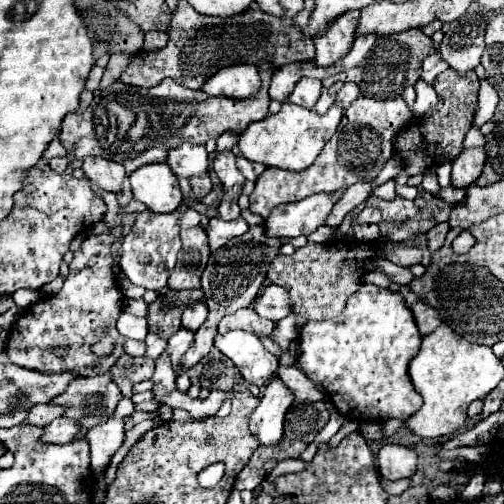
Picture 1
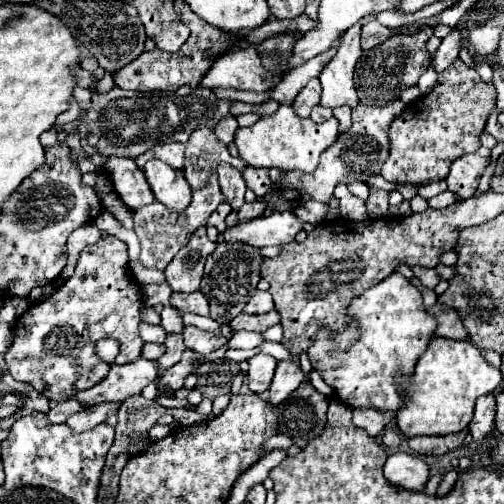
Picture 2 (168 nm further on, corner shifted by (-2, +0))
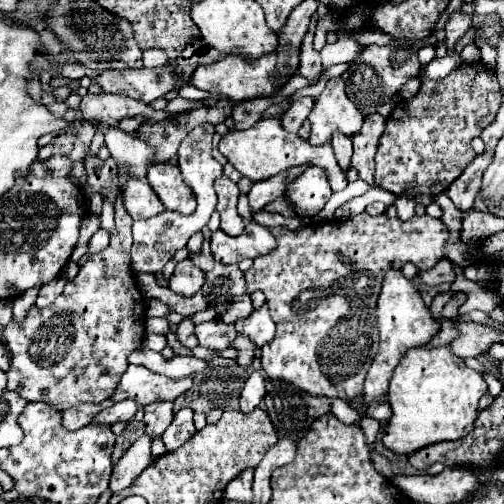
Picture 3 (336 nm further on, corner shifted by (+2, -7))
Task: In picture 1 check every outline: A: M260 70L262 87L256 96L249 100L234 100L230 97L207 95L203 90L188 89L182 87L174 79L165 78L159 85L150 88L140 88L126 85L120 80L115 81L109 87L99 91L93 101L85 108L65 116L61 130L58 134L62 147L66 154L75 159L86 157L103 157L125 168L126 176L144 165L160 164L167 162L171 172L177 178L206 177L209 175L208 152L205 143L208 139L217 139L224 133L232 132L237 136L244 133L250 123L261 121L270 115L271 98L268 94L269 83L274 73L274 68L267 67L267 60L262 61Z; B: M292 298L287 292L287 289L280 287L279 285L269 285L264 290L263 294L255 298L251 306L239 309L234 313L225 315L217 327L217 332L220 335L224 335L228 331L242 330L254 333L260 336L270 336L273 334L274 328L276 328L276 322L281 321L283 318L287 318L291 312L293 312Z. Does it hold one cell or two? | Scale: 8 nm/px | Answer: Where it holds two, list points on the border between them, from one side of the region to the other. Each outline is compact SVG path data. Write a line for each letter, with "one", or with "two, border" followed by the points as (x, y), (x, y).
A: two, border (204, 144), (185, 142), (173, 147), (167, 153), (166, 161)
B: two, border (251, 305), (261, 316), (275, 322)

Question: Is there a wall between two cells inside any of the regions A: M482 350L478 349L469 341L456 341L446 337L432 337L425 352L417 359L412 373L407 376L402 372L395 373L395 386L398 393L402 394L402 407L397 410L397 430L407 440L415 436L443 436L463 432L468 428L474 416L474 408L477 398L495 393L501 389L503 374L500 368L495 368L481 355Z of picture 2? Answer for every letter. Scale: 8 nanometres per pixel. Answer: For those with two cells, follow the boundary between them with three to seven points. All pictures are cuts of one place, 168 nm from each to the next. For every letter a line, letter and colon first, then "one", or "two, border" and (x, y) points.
A: one

